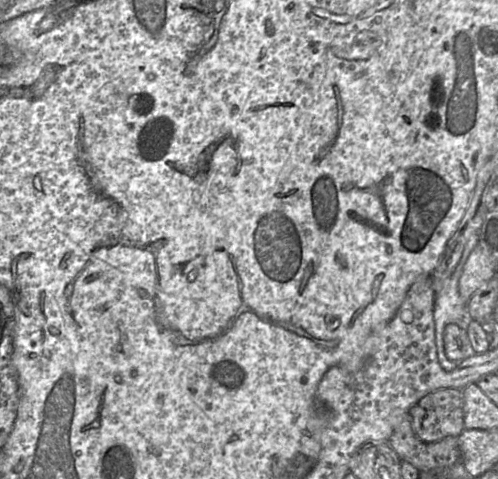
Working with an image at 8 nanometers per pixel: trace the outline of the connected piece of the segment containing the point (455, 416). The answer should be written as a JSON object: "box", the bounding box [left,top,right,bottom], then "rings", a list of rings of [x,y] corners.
{"box":[410,388,464,442],"rings":[[[457,388],[436,390],[414,405],[410,416],[412,427],[423,442],[459,437],[464,430],[463,391]]]}

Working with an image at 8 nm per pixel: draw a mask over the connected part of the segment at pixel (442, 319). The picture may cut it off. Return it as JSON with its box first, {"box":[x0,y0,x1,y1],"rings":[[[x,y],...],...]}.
{"box":[434,235,479,371],"rings":[[[473,235],[467,242],[462,257],[454,270],[453,274],[447,280],[443,288],[435,294],[434,298],[434,323],[435,323],[435,344],[440,366],[446,371],[452,371],[459,362],[454,362],[447,358],[444,349],[444,330],[450,324],[462,325],[464,320],[467,323],[472,321],[469,317],[467,303],[465,303],[459,294],[459,279],[463,267],[472,252],[479,245],[478,235]]]}

